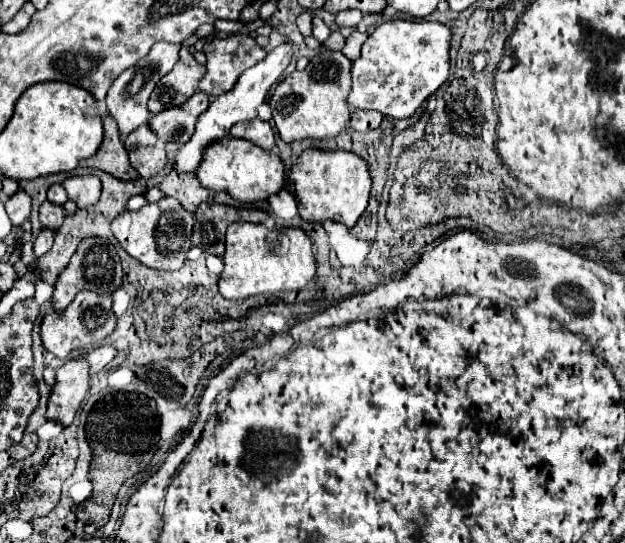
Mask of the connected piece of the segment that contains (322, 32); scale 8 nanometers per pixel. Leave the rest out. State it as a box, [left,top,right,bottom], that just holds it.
[313,16,329,42]

